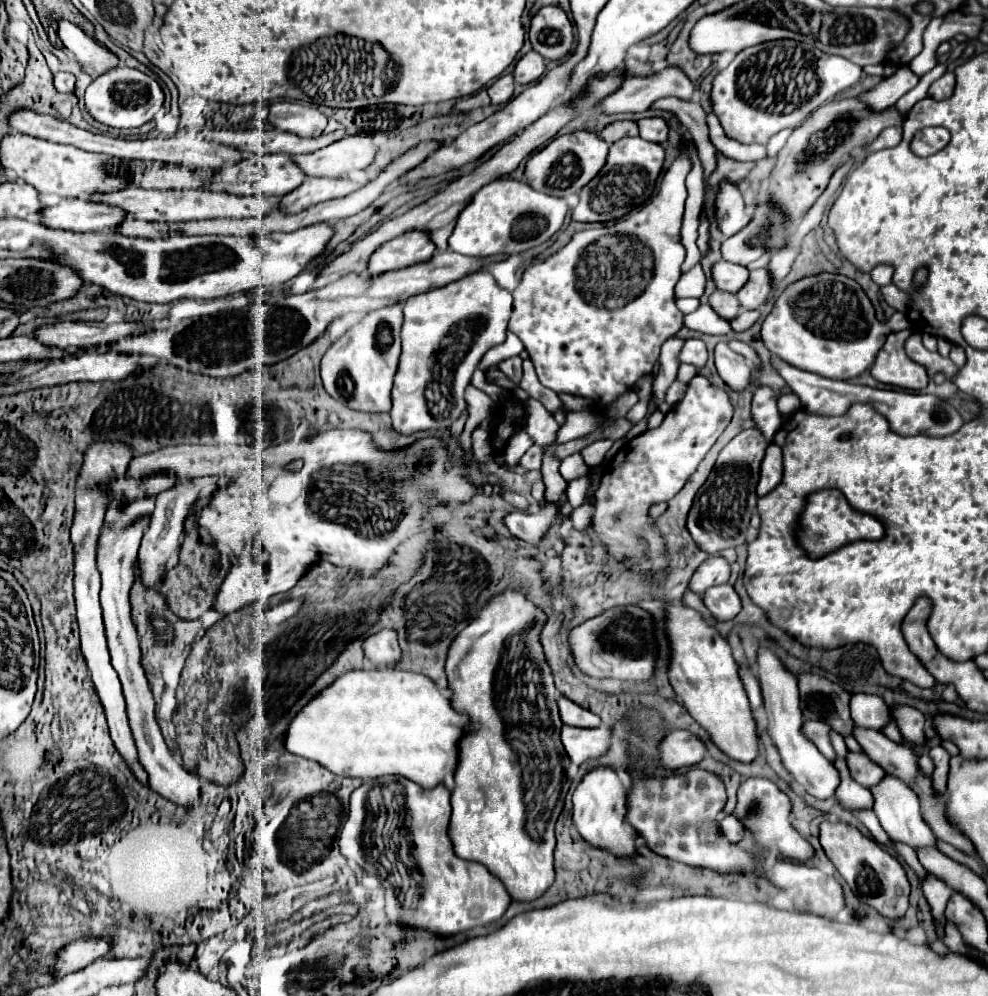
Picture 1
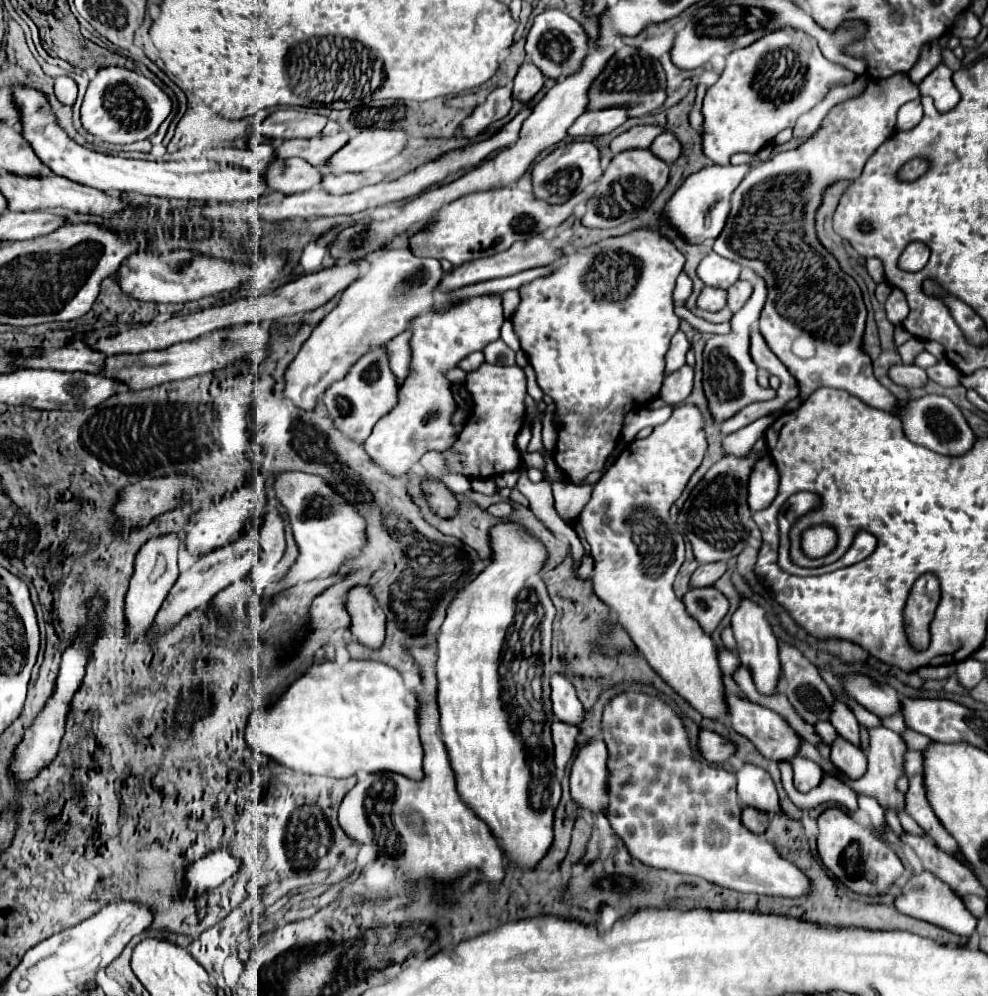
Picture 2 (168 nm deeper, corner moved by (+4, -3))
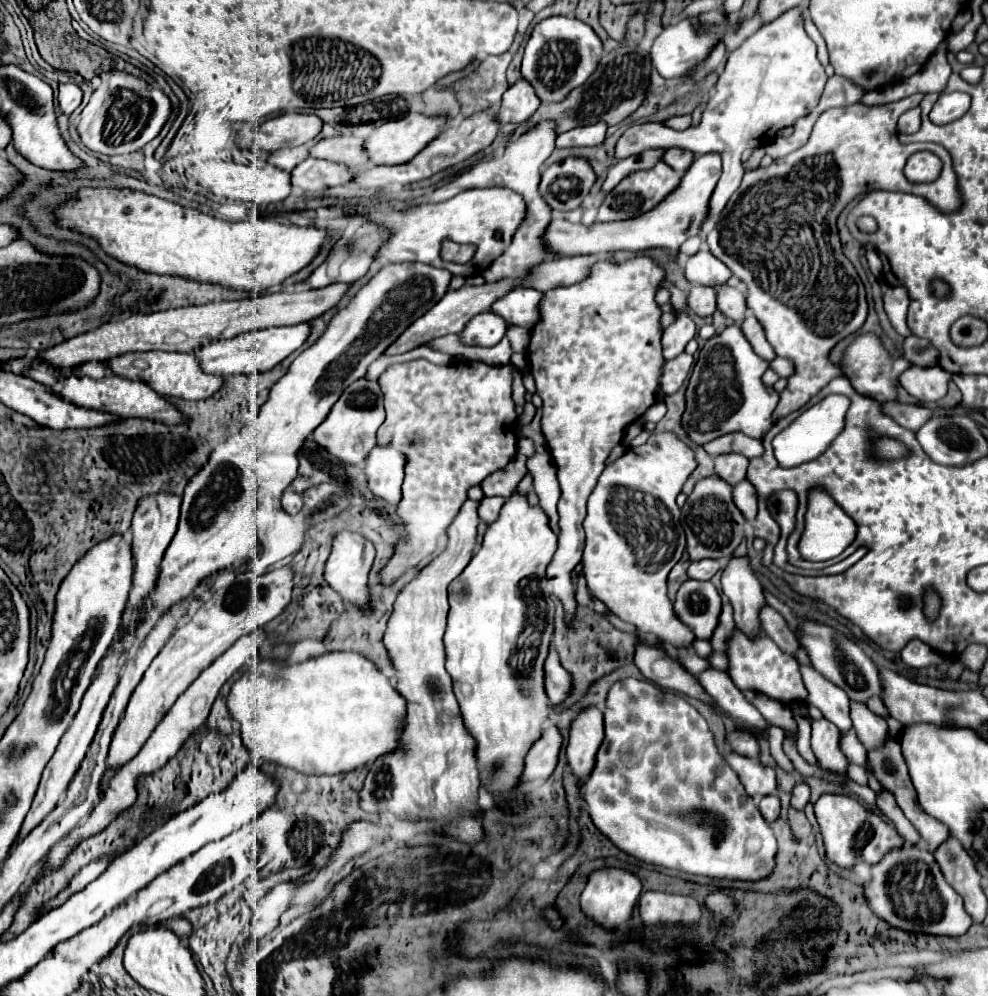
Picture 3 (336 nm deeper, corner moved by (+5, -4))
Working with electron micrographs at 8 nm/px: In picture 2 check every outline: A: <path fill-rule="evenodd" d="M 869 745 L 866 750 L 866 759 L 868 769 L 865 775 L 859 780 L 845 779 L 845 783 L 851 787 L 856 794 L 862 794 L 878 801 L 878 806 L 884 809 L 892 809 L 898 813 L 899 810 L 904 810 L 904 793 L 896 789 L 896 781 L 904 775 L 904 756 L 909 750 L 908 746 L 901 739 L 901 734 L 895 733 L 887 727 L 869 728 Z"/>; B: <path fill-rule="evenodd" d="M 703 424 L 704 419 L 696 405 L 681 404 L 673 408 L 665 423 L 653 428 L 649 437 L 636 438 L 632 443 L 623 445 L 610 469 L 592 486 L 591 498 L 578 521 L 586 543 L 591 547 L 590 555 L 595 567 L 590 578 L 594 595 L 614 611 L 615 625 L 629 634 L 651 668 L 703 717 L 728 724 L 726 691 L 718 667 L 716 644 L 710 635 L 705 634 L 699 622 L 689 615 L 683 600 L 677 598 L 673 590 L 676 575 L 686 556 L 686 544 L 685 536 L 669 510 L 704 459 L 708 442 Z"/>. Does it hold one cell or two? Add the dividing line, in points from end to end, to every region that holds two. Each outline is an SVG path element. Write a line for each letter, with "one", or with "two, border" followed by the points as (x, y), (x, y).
A: one
B: one

